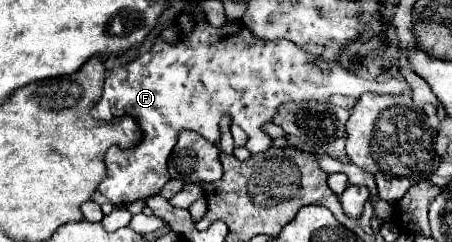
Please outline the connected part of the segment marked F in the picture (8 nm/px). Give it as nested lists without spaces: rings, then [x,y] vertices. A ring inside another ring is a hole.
[[[205,23],[205,25],[195,25],[195,29],[193,29],[187,37],[181,37],[177,45],[169,45],[169,43],[165,43],[165,41],[155,41],[155,45],[151,47],[151,51],[147,51],[145,55],[141,55],[141,57],[135,59],[133,63],[123,65],[123,67],[115,67],[115,69],[107,71],[107,75],[105,75],[103,97],[101,97],[101,101],[91,109],[91,115],[95,115],[95,119],[113,119],[113,117],[119,117],[119,115],[129,115],[129,117],[133,117],[133,119],[137,121],[137,125],[139,125],[139,129],[141,129],[141,133],[143,133],[141,141],[139,141],[135,147],[129,147],[129,149],[109,147],[109,149],[107,149],[107,153],[105,153],[107,177],[99,183],[99,191],[101,191],[101,193],[109,199],[109,203],[115,205],[115,207],[125,207],[125,205],[129,205],[129,203],[133,203],[133,201],[137,201],[137,199],[147,199],[147,197],[157,195],[157,193],[161,191],[161,187],[171,179],[171,177],[169,177],[169,171],[167,171],[167,157],[169,157],[169,153],[171,153],[171,149],[173,149],[173,143],[177,141],[179,131],[183,131],[183,129],[191,129],[191,131],[197,131],[199,135],[203,135],[205,139],[217,143],[217,141],[219,141],[219,135],[221,135],[221,133],[219,133],[219,121],[221,121],[223,115],[231,115],[233,123],[239,125],[239,127],[247,133],[247,137],[249,137],[249,139],[247,139],[247,149],[255,155],[255,153],[267,151],[267,149],[271,147],[271,139],[269,139],[269,135],[265,135],[265,133],[261,131],[261,125],[265,125],[265,123],[269,123],[269,121],[273,119],[273,115],[275,115],[279,103],[283,103],[283,101],[303,101],[303,99],[327,101],[333,93],[351,95],[351,97],[359,97],[359,95],[363,95],[363,93],[366,92],[400,95],[409,90],[408,84],[403,79],[397,79],[397,77],[379,77],[379,79],[375,79],[375,77],[371,77],[365,65],[361,65],[355,73],[349,75],[347,71],[343,71],[341,65],[335,65],[331,71],[321,71],[321,69],[315,67],[313,59],[315,59],[315,55],[305,53],[305,51],[303,51],[301,47],[297,47],[293,41],[287,41],[287,39],[279,39],[279,41],[263,41],[263,39],[255,39],[255,35],[251,35],[251,31],[247,31],[247,27],[243,27],[243,23],[227,23],[227,25],[223,25],[223,27],[211,27],[209,23]]]

